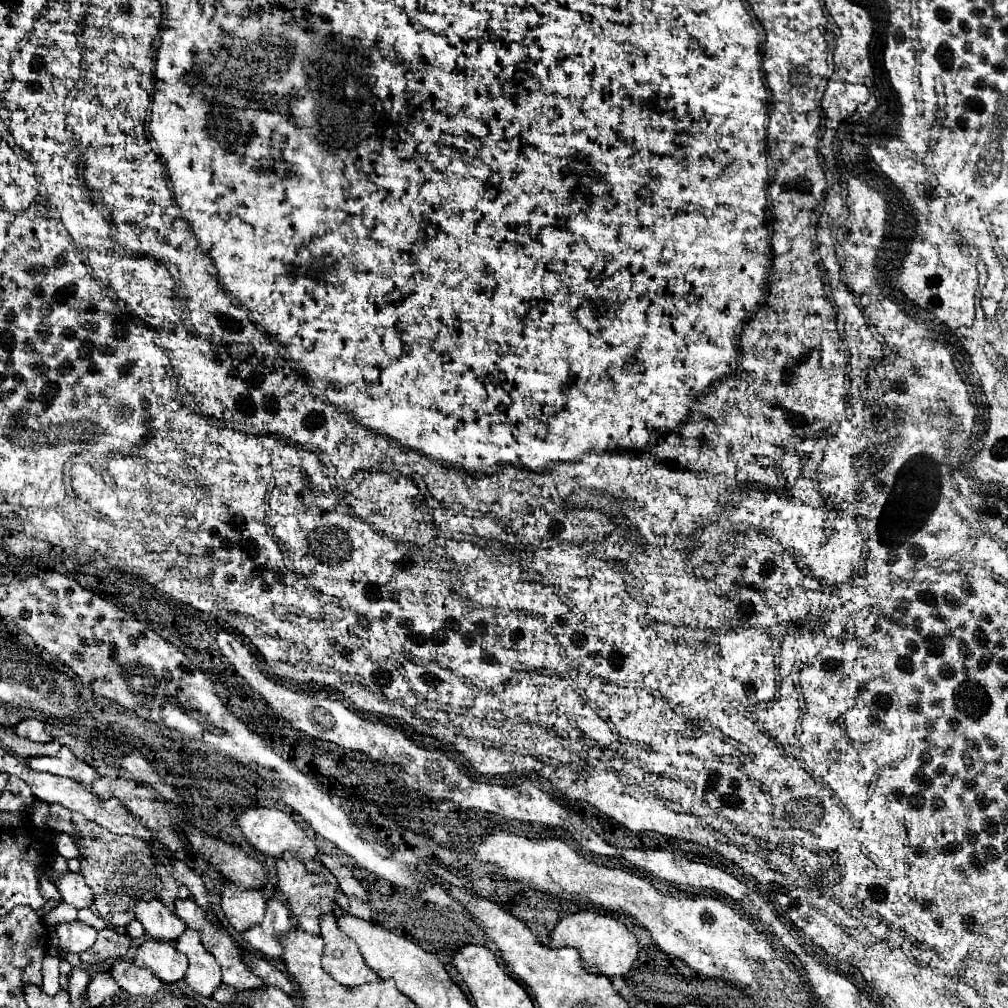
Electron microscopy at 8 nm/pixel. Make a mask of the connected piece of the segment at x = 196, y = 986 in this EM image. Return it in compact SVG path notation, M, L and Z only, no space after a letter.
M187 928L185 934L175 940L175 946L189 958L185 982L201 996L211 996L213 990L221 984L221 968L217 960L199 942L199 934Z

